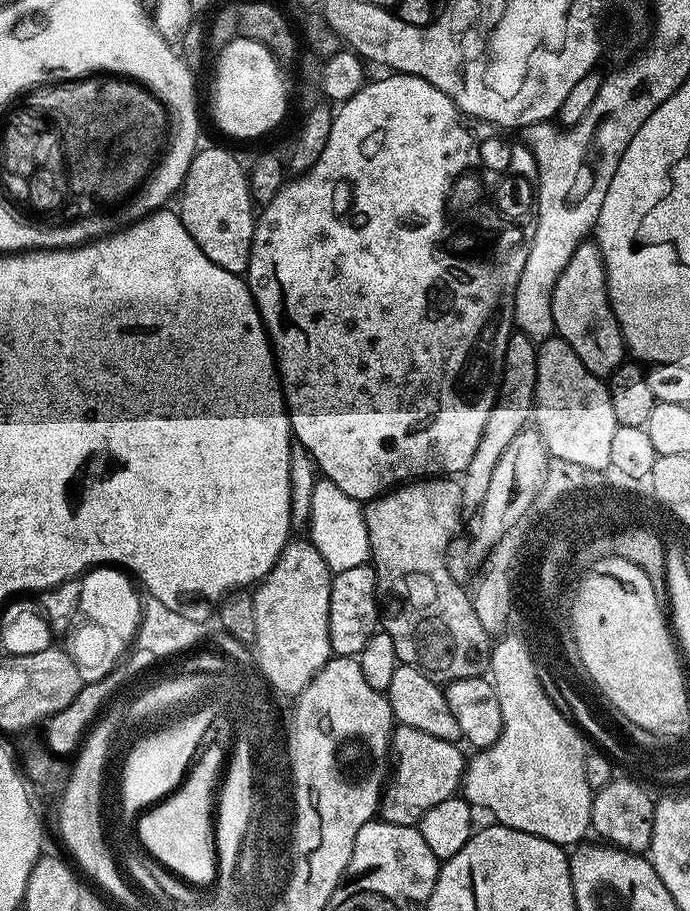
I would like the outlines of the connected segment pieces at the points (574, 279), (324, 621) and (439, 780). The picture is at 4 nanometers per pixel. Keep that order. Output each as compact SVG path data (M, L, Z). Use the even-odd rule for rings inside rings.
M585 242L576 247L570 262L560 275L551 297L552 317L556 327L555 335L569 344L570 349L574 350L574 354L581 360L581 364L586 372L599 378L611 377L612 373L618 371L620 366L625 363L626 345L624 335L620 333L620 323L616 321L612 307L608 303L604 270L595 243Z
M289 539L282 552L278 554L272 569L261 577L252 592L254 626L256 627L254 664L276 692L277 690L285 692L289 698L299 696L300 691L314 678L314 674L318 674L318 670L322 670L324 663L333 655L328 619L330 618L330 590L334 573L326 566L326 558L318 554L311 539L303 539Z
M405 724L393 727L390 735L390 756L396 759L396 769L392 772L392 781L383 785L378 803L379 819L388 824L416 826L426 810L430 810L430 806L438 806L438 802L446 802L457 795L466 767L466 756L456 747L451 740L434 738L434 734L414 730Z

